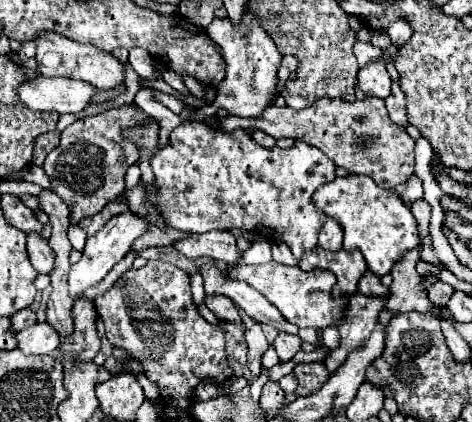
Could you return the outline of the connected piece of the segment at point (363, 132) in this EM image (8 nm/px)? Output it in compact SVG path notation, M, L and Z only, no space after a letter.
M321 98L315 104L311 104L309 108L303 110L293 110L289 106L279 108L279 106L271 106L265 108L263 116L253 120L253 118L237 118L237 116L225 116L221 118L221 124L217 126L221 130L235 130L235 128L257 128L263 130L275 138L293 138L293 140L301 140L301 142L309 142L315 148L319 148L325 156L329 156L337 166L345 168L349 174L365 174L369 178L373 178L379 186L383 188L393 188L399 182L399 174L409 176L415 172L415 156L413 156L413 138L405 132L403 126L391 122L389 114L387 114L387 106L383 98L365 98L365 100L357 100L355 104L347 104L343 100L331 100L331 98Z

